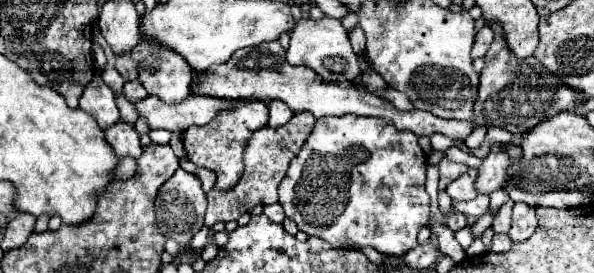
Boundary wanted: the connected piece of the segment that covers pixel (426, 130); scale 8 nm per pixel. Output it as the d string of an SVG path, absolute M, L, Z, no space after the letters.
M262 42L260 46L252 48L240 48L232 54L232 58L224 64L210 66L204 72L196 72L192 80L192 94L204 94L214 96L222 100L282 100L286 102L294 112L308 110L316 118L324 116L344 116L344 114L356 114L356 116L380 116L390 120L400 130L410 130L416 136L432 136L432 134L444 134L454 140L466 140L474 124L472 122L460 122L460 120L442 120L434 114L422 112L422 110L410 110L400 112L390 102L376 98L372 94L358 92L350 82L326 82L322 80L314 70L308 70L308 66L290 66L284 58L284 48L280 42Z

